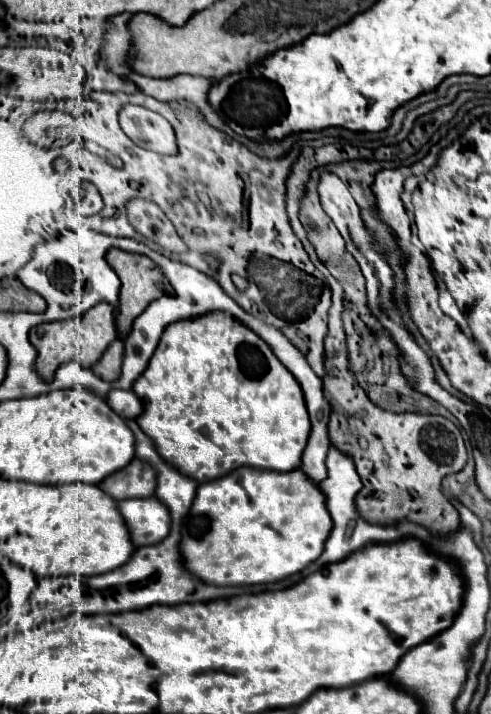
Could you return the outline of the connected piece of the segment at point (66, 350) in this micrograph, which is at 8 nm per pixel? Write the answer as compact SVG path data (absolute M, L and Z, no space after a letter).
M101 301L95 307L91 307L85 315L77 317L77 319L65 319L65 321L55 321L55 323L41 323L37 327L31 329L29 337L33 347L37 349L37 373L45 379L51 381L55 369L61 363L69 363L69 361L79 361L83 367L91 367L95 365L101 355L105 353L105 349L117 339L117 327L115 327L115 319L111 319L113 315L113 305Z

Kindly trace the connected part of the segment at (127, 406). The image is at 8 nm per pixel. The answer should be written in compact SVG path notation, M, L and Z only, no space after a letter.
M111 389L107 395L107 401L113 411L117 411L125 419L137 419L143 413L143 403L133 391L121 391Z

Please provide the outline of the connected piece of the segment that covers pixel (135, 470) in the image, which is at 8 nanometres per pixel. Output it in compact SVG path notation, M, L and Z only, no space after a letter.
M133 459L125 469L101 481L99 487L117 501L133 497L151 497L157 487L157 473L149 463Z

